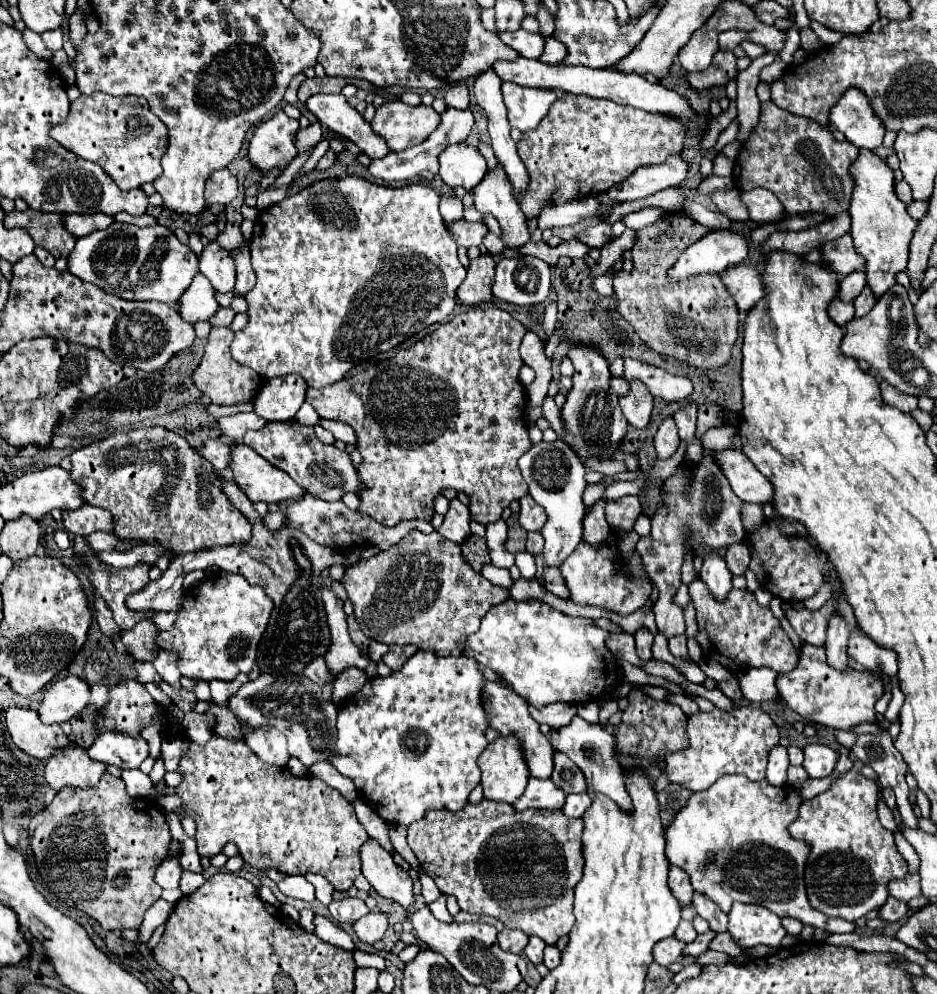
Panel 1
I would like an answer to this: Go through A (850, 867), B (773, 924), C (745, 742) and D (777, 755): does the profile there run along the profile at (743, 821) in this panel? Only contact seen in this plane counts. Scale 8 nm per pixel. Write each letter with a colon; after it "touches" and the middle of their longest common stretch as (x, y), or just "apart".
A: touches (804, 869)
B: touches (755, 904)
C: touches (729, 774)
D: touches (774, 785)

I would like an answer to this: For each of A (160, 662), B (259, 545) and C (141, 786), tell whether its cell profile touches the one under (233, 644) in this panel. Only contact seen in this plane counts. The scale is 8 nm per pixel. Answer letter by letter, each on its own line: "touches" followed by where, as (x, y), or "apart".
A: touches (176, 659)
B: touches (265, 593)
C: apart

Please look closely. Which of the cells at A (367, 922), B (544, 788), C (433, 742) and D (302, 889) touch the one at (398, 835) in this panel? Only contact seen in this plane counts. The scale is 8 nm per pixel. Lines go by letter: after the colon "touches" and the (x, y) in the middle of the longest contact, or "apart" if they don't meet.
A: apart
B: apart
C: touches (399, 824)
D: apart

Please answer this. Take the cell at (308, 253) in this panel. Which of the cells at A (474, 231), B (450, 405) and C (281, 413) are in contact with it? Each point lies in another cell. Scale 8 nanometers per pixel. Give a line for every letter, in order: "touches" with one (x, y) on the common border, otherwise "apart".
A: touches (451, 236)
B: touches (331, 383)
C: touches (287, 374)

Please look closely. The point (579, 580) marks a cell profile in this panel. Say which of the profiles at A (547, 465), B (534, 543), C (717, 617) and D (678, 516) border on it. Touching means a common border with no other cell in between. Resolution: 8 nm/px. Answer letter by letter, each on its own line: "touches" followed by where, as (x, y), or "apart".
A: touches (569, 555)
B: apart
C: apart
D: touches (643, 566)

